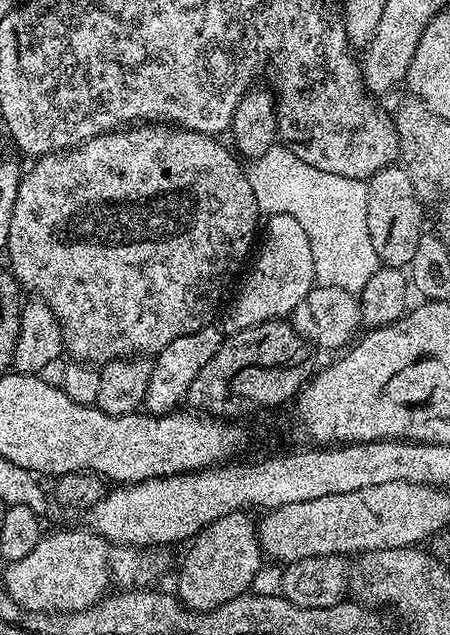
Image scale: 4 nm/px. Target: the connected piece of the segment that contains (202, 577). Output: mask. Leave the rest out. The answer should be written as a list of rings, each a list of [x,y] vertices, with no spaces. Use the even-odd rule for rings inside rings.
[[[238,510],[229,516],[221,516],[190,539],[189,545],[186,547],[186,549],[188,548],[187,555],[184,556],[183,563],[179,566],[179,590],[177,589],[179,601],[188,606],[190,610],[217,608],[228,600],[248,593],[254,587],[251,585],[254,584],[263,562],[265,563],[265,558],[262,548],[259,547],[256,519],[251,519],[249,515],[250,513]]]

